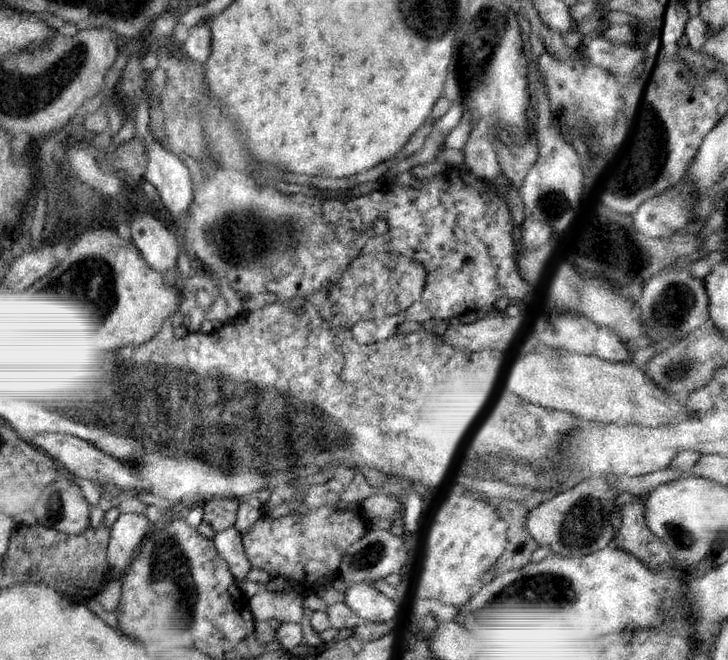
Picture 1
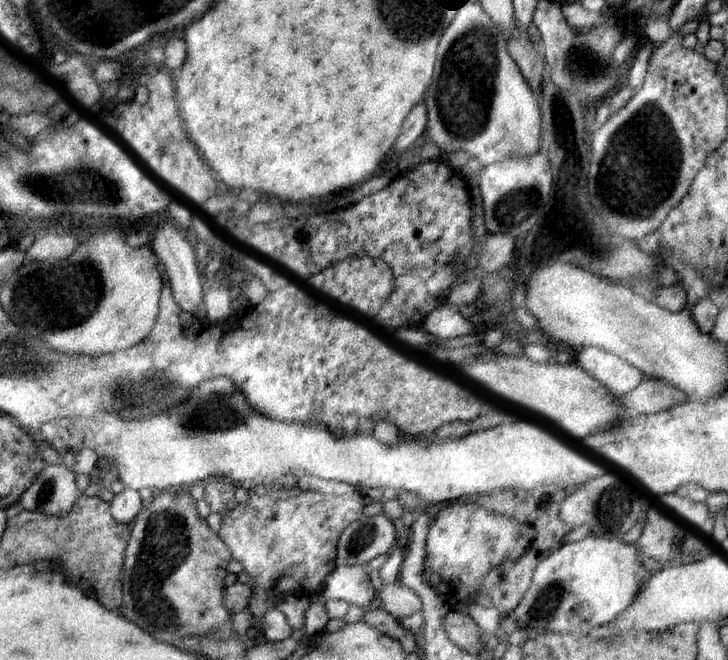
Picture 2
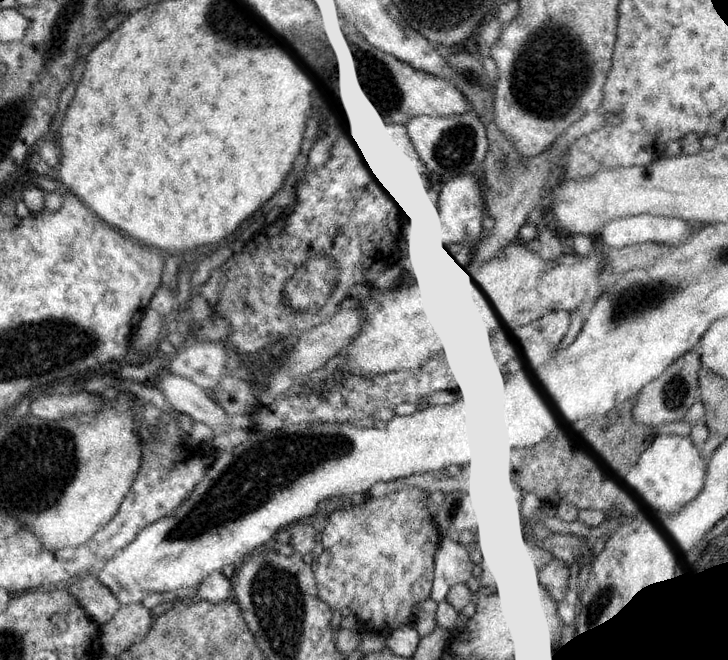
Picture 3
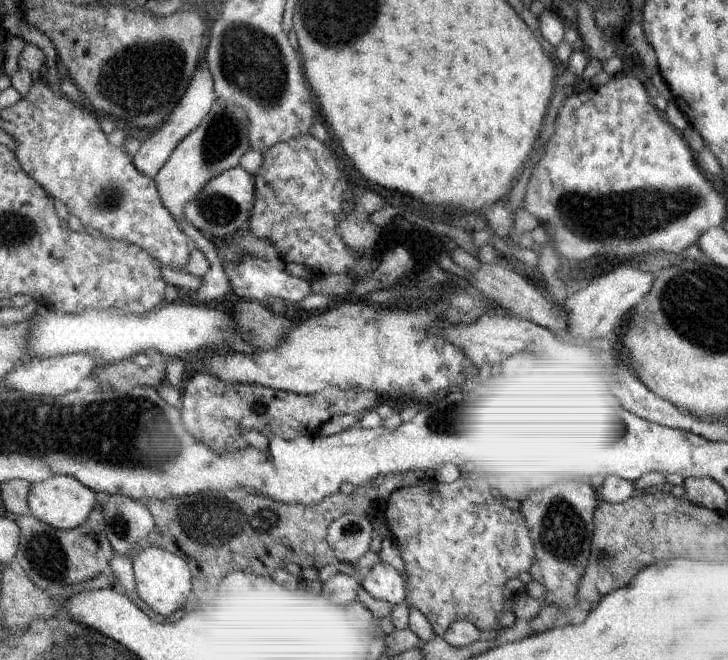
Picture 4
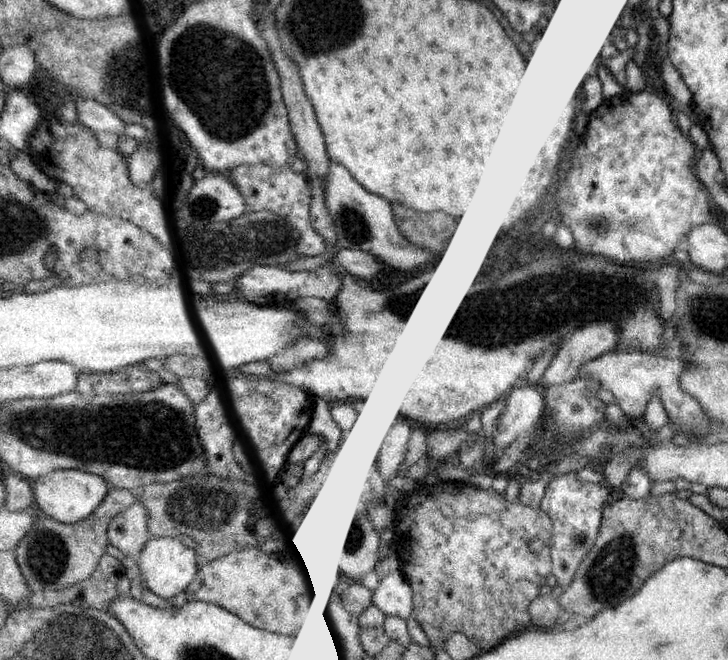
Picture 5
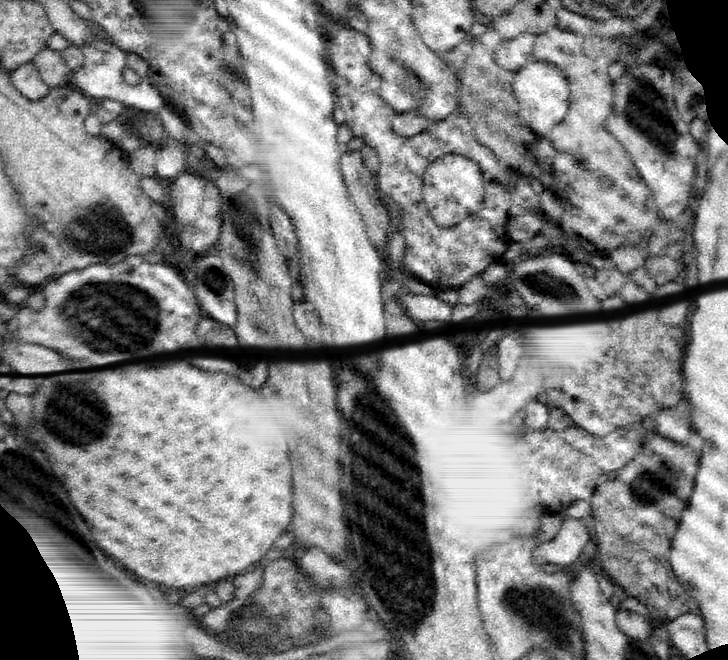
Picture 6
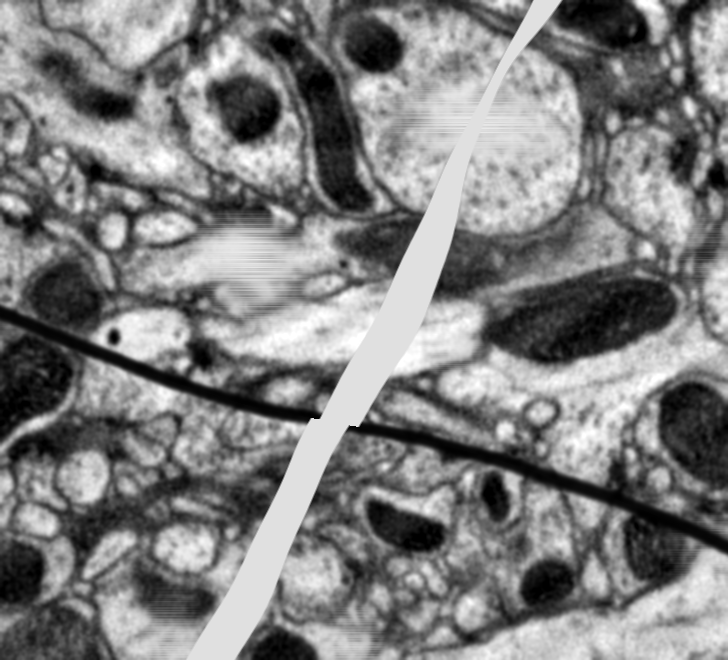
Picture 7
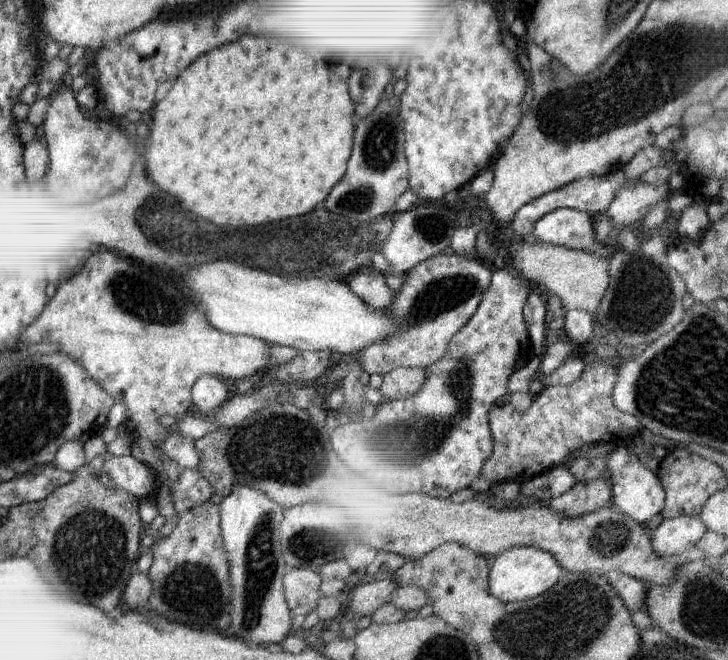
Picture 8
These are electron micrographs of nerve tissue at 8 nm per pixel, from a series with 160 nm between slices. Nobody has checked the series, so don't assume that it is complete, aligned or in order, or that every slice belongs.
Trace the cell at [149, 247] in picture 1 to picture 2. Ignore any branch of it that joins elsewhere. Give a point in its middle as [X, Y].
[170, 245]

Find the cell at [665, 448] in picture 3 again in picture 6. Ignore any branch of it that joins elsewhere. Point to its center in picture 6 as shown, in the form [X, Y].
[542, 89]

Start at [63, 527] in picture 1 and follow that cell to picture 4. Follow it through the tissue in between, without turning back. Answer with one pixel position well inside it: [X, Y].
[704, 493]

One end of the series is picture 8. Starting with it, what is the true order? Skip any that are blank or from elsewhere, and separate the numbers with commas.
8, 7, 6, 5, 4, 3, 2, 1

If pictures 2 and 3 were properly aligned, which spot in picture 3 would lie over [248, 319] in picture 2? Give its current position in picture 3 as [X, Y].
[243, 386]

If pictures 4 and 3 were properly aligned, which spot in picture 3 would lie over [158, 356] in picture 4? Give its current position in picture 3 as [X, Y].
[575, 259]

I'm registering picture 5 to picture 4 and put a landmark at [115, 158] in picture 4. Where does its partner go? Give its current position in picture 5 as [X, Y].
[111, 144]

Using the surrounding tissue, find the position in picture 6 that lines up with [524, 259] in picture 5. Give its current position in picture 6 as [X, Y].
[333, 486]

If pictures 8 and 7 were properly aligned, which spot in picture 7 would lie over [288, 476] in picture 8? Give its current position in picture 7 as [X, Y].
[464, 468]

